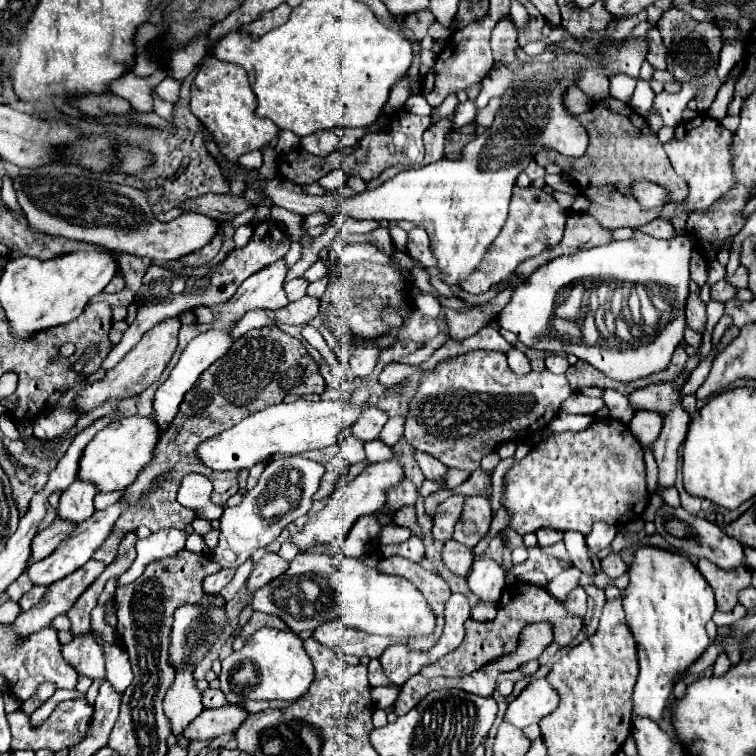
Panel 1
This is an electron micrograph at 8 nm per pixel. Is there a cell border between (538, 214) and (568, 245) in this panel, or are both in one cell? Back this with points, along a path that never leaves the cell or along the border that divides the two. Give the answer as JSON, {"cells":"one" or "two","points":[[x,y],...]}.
{"cells":"two","points":[[515,275],[516,270],[522,265],[524,260],[536,257],[538,254],[544,253],[544,250],[557,246],[561,242],[569,214]]}

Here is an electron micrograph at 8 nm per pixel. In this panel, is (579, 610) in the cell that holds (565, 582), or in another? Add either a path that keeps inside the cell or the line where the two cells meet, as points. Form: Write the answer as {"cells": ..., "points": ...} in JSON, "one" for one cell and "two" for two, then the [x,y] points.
{"cells":"two","points":[[565,603],[568,594],[572,590],[574,590],[574,588],[580,586]]}

